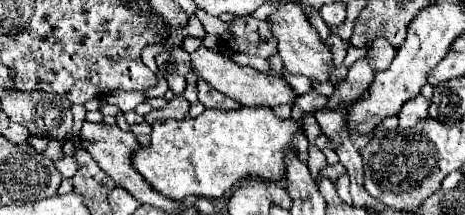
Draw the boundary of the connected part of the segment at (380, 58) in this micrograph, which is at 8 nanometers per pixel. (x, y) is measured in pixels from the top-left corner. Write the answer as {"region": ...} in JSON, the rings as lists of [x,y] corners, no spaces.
{"region":[[[380,37],[372,41],[365,57],[375,71],[383,71],[389,67],[394,51],[396,49],[386,39]]]}

